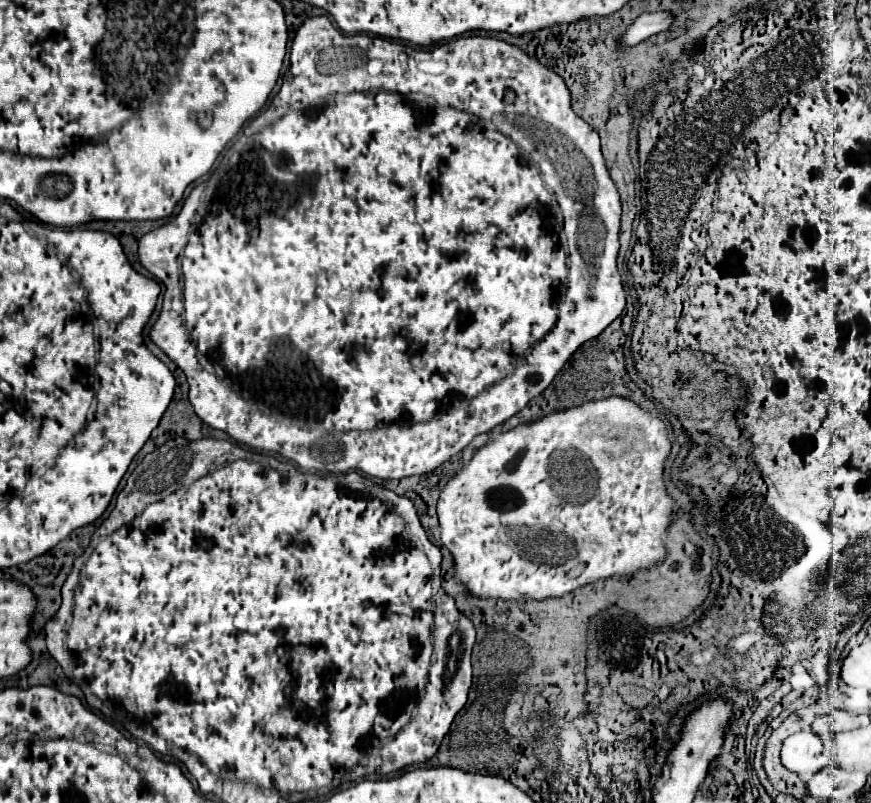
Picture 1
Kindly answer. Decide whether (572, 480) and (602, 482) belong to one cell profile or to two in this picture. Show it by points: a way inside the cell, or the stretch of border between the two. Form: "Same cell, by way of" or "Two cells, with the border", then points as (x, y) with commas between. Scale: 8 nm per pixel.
Same cell, by way of (603, 492)

